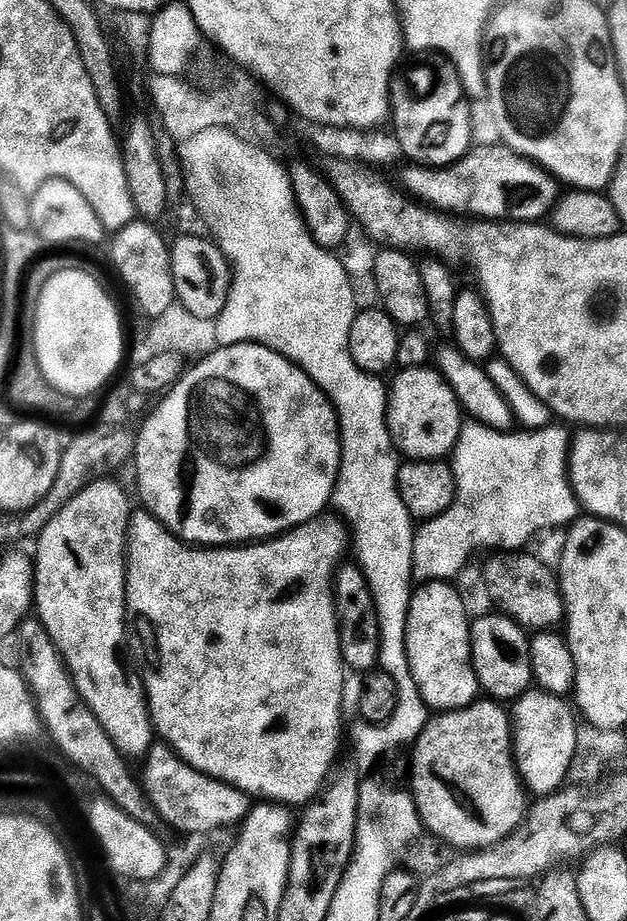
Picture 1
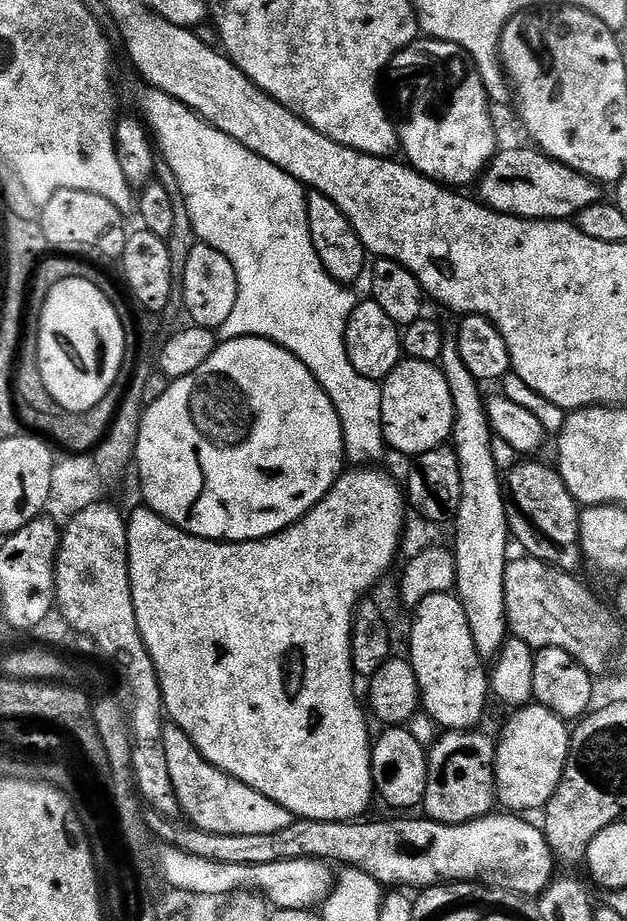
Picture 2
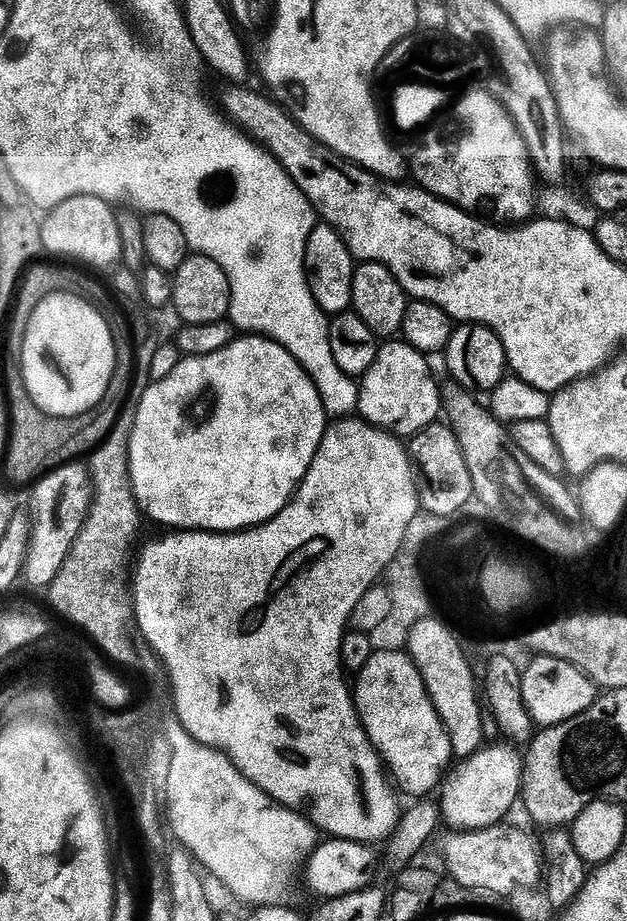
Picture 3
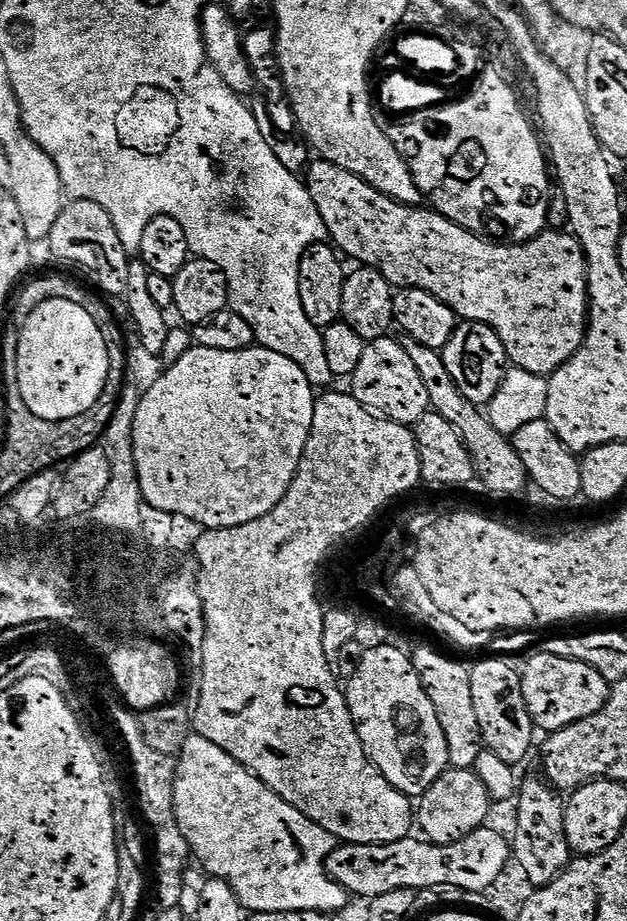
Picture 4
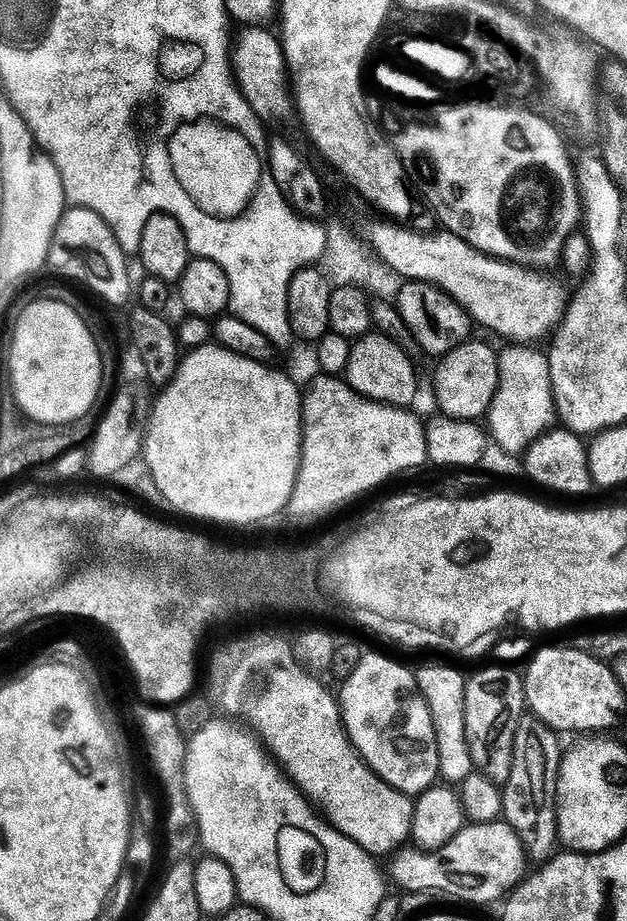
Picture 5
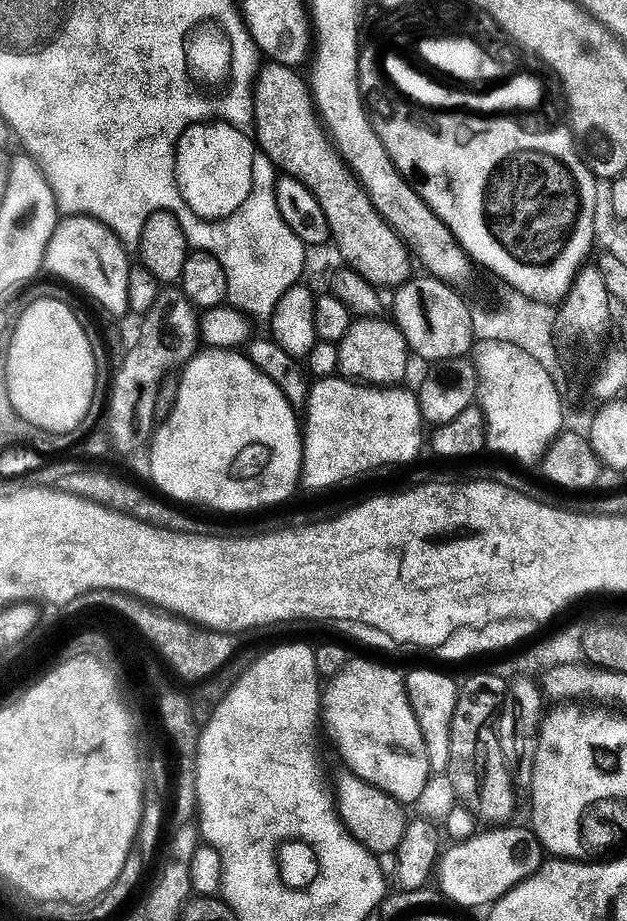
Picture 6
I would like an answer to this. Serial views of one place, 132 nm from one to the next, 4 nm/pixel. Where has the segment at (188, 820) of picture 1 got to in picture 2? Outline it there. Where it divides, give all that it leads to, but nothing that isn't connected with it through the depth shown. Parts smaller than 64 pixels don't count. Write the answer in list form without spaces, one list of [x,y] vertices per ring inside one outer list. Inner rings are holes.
[[[165,727],[164,750],[180,811],[192,819],[189,821],[195,827],[214,834],[274,834],[278,830],[286,830],[286,826],[292,824],[292,813],[278,806],[278,802],[258,794],[258,790],[238,782],[206,762],[180,728]]]

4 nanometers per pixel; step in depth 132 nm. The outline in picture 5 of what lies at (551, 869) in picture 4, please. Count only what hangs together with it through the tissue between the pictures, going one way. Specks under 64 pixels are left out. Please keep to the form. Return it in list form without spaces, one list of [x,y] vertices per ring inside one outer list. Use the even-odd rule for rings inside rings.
[[[523,715],[517,727],[517,734],[512,739],[514,756],[511,776],[502,790],[503,817],[515,829],[529,859],[536,864],[547,863],[559,841],[556,792],[564,752],[558,740],[559,735],[537,716]]]

